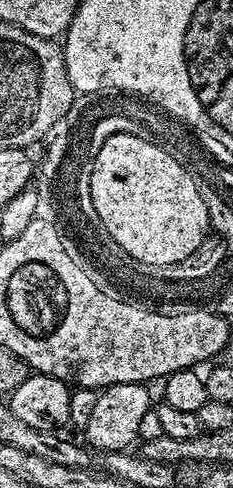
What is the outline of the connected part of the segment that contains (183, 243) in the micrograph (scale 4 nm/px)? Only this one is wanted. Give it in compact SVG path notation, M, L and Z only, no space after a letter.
M138 133L108 136L95 160L88 201L96 204L104 228L128 256L168 268L186 260L206 239L211 227L198 183L152 141L141 139Z

